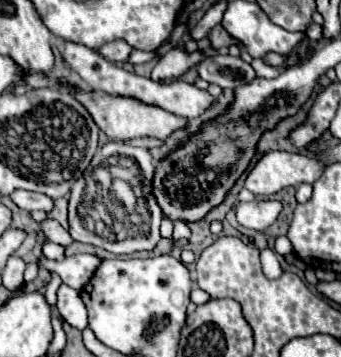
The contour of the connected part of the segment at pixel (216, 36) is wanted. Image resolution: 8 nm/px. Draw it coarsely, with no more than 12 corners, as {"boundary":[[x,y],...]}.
{"boundary":[[221,24],[207,34],[215,50],[239,44],[221,28]]}

